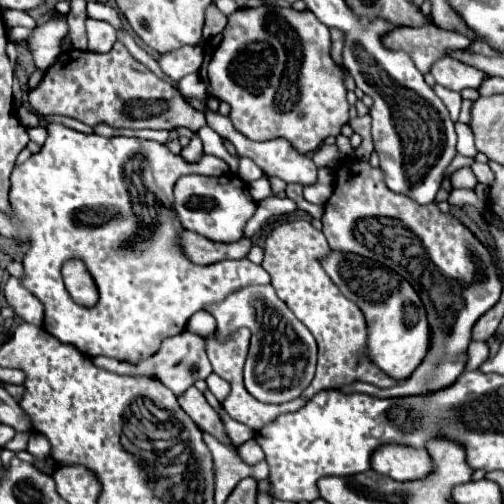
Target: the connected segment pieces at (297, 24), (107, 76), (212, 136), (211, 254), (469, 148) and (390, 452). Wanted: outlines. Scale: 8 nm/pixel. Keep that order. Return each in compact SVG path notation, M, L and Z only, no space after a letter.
M262 5L262 7L254 7L254 9L236 9L230 17L228 17L228 25L226 29L218 35L222 37L222 41L216 41L216 47L208 45L208 49L204 49L204 65L202 65L202 79L206 81L208 79L208 93L220 101L226 101L230 107L232 107L232 125L236 127L236 131L240 131L242 135L246 135L248 139L252 141L264 141L264 139L288 139L288 143L292 143L292 147L296 147L300 153L314 153L322 141L326 137L338 137L340 135L340 129L348 123L348 101L346 101L346 87L344 87L344 71L342 67L338 67L332 57L330 57L330 31L324 23L320 23L316 19L316 15L312 11L304 11L304 13L298 13L294 9L288 9L288 7L268 7L268 5Z
M116 41L108 53L92 53L92 51L64 51L58 55L56 63L44 73L42 83L28 93L28 103L36 109L38 115L66 115L78 119L90 127L96 123L108 123L110 127L124 127L124 129L180 129L188 127L190 131L198 131L204 125L204 113L192 109L182 95L172 89L168 83L160 81L146 65L138 63L128 49Z
M204 125L204 127L198 131L198 137L200 137L202 143L204 143L204 153L206 153L206 155L216 155L216 157L224 159L224 161L232 167L232 171L238 169L238 159L234 159L234 157L228 153L228 149L224 147L222 137L216 135L216 131L212 131L208 125Z
M182 231L180 241L186 257L196 265L212 265L224 259L242 259L248 255L252 241L240 239L236 243L212 243L192 231Z
M459 121L455 122L455 130L457 133L457 153L464 155L464 157L476 157L478 149L476 149L474 142L474 135L471 128Z
M380 447L380 451L372 455L372 469L394 481L408 481L428 475L432 461L426 451L416 447Z

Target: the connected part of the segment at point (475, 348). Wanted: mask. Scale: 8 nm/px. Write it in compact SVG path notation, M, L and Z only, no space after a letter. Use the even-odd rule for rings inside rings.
M472 340L468 346L468 363L466 363L466 369L478 369L490 355L490 349L487 343L481 341Z

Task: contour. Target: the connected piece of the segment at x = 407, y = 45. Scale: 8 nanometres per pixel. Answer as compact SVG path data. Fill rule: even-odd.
M426 23L424 27L398 27L396 31L390 31L384 39L384 45L388 49L402 49L406 51L416 69L420 73L428 73L430 65L444 57L446 49L464 49L470 45L470 39L464 35L458 35L456 31L440 29L432 23Z

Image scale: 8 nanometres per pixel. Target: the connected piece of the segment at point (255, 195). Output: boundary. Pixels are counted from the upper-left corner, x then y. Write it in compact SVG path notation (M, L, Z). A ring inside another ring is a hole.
M262 177L262 179L254 181L254 183L250 183L250 195L252 195L252 199L254 199L256 203L262 201L262 199L266 199L266 197L270 197L272 191L270 191L270 183L268 183L268 179Z

